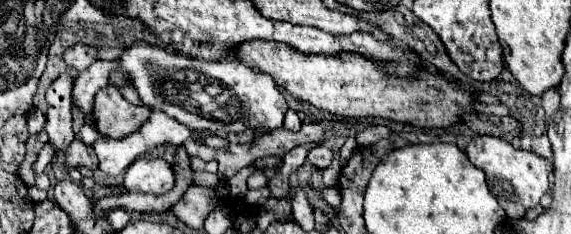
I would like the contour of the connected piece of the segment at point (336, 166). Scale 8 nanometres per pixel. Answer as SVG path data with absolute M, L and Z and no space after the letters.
M336 153L333 156L331 165L325 168L322 172L322 180L325 182L325 186L332 186L335 182L335 179L338 178L340 171L340 153Z

